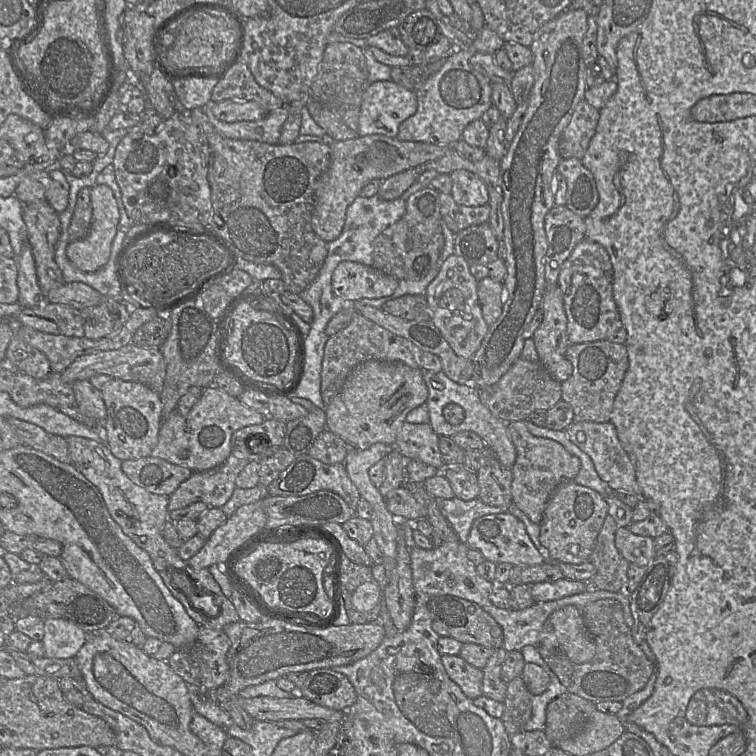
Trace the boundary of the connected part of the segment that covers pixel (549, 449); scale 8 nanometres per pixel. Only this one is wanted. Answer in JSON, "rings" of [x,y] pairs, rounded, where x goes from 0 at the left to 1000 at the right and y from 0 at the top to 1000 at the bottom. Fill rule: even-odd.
{"rings":[[[696,556],[671,560],[676,582],[683,593],[683,608],[677,620],[677,664],[706,692],[714,692],[722,667],[733,648],[749,636],[758,636],[767,622],[767,608],[741,586],[721,578],[705,577]]]}

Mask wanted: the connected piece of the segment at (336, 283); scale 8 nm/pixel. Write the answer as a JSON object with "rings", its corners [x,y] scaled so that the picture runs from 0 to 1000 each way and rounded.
{"rings":[[[468,345],[450,347],[439,364],[439,384],[456,398],[516,392],[526,380],[526,374],[528,370],[493,352]]]}

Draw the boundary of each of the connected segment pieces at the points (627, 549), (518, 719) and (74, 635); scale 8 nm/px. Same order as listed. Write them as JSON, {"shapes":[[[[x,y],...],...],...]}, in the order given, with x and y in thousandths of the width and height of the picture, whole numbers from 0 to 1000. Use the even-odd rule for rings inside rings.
{"shapes":[[[[831,697],[816,698],[813,721],[832,746],[854,751],[868,735],[864,712],[837,706]]],[[[683,896],[671,905],[668,939],[663,952],[673,974],[692,967],[694,958],[701,952],[702,921],[689,896]]],[[[82,817],[58,819],[56,851],[63,870],[97,870],[110,854],[116,839],[97,823]]]]}

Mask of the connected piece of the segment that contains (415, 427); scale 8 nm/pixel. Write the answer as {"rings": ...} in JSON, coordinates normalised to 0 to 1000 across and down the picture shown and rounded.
{"rings":[[[534,558],[525,574],[522,591],[538,607],[552,607],[585,624],[590,618],[581,595],[581,575],[567,560]]]}

